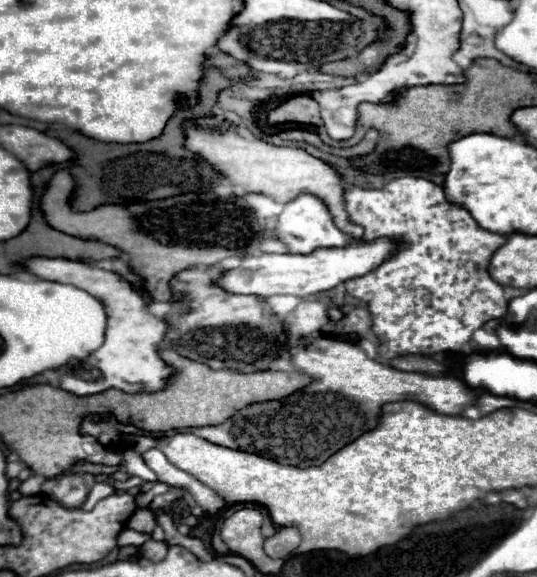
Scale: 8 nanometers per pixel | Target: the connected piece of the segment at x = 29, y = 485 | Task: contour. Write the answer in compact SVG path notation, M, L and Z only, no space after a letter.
M32 475L30 479L26 479L24 483L20 483L20 487L18 487L18 491L24 495L24 497L28 497L28 495L36 495L38 493L38 489L40 489L40 485L42 485L42 477L36 477L36 475Z

